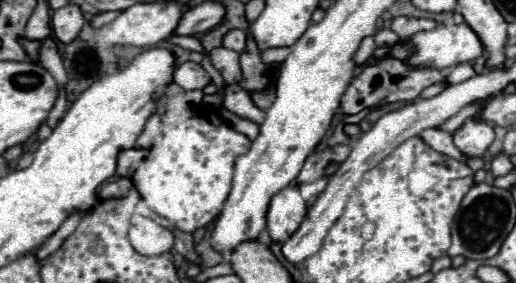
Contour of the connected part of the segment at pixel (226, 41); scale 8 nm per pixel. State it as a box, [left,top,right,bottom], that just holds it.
[222,30,246,52]

